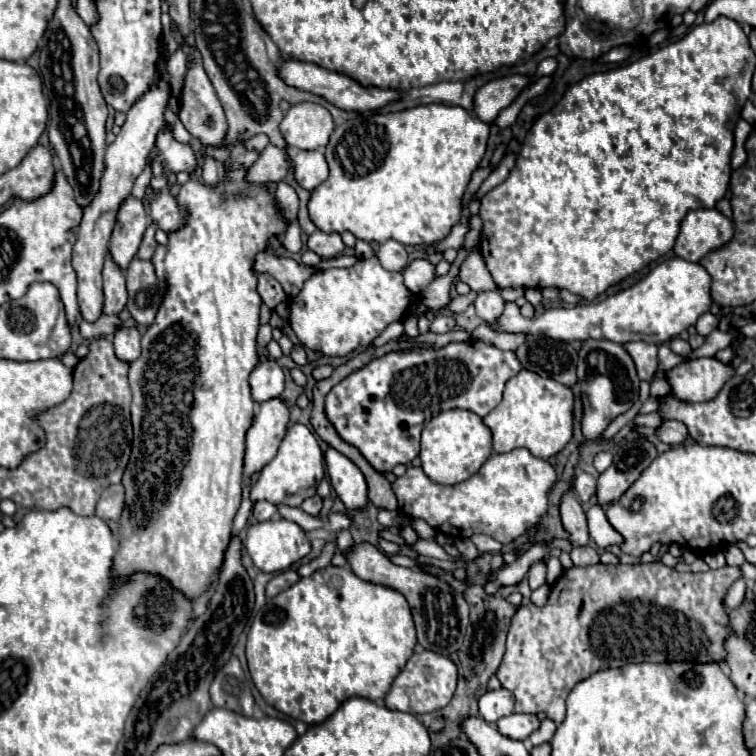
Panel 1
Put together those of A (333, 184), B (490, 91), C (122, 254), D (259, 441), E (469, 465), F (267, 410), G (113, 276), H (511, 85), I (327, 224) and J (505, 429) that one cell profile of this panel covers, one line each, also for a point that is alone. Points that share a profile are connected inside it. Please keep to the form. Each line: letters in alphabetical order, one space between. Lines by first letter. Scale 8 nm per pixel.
A I
B H
C
D F
E
G
J

